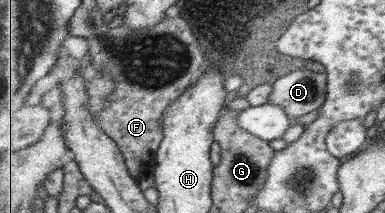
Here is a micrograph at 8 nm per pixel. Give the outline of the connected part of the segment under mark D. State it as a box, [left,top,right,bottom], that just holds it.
[269,71,328,119]

